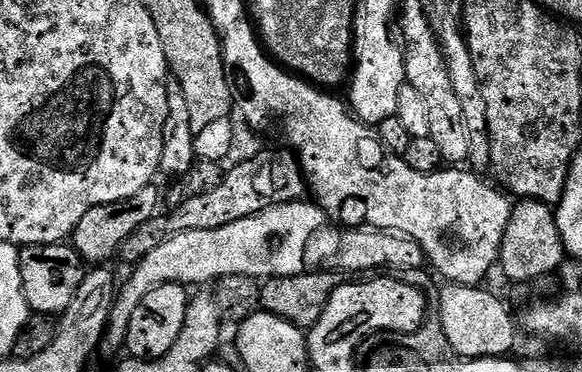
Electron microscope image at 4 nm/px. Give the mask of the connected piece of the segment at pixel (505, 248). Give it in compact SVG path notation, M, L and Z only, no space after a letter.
M517 200L512 206L510 223L506 223L506 235L500 248L499 268L512 281L540 281L548 277L566 261L562 235L558 235L558 223L553 206L541 201Z

